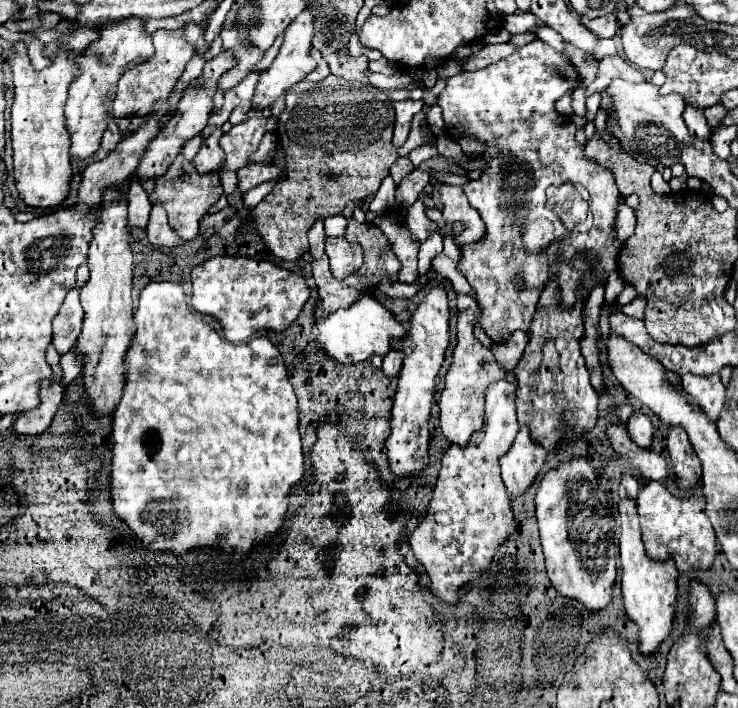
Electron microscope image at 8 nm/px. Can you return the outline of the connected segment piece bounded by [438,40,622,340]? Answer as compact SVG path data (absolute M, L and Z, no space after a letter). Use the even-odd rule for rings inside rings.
M534 40L496 64L448 78L444 92L438 96L444 122L454 124L452 138L462 146L462 150L476 150L478 156L488 162L488 168L482 172L482 176L464 186L470 206L478 210L486 224L486 240L462 248L462 260L458 268L462 268L466 280L476 290L476 298L482 308L482 328L496 340L510 336L514 330L530 328L534 312L538 310L540 294L550 278L550 266L555 256L560 256L562 262L558 265L557 276L562 308L572 308L578 302L578 294L590 294L616 270L616 258L622 244L618 242L614 230L616 208L620 200L614 176L610 170L586 162L582 146L578 146L574 138L574 122L560 116L554 108L556 100L573 92L579 84L576 66L562 52L556 52L542 40ZM560 186L570 188L562 192L560 200L558 196L554 196L556 200L550 200L546 190ZM582 250L589 253L589 263L596 268L596 274L593 274L592 269L586 276L581 276L571 267L570 262Z

